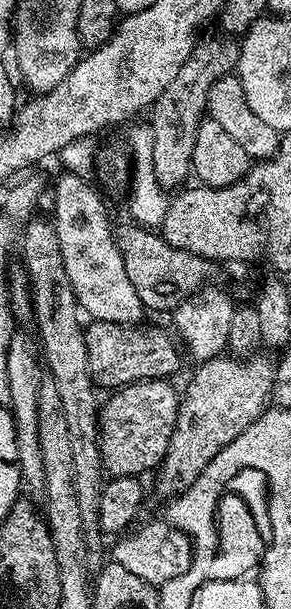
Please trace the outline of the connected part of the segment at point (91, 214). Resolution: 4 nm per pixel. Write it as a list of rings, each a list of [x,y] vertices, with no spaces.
[[[75,172],[62,173],[53,194],[53,223],[59,240],[61,256],[63,256],[64,270],[73,288],[79,308],[94,321],[123,323],[136,325],[142,321],[145,314],[142,301],[135,292],[134,284],[128,279],[127,268],[123,265],[122,253],[119,252],[113,224],[109,222],[109,216],[104,202],[98,192]]]

